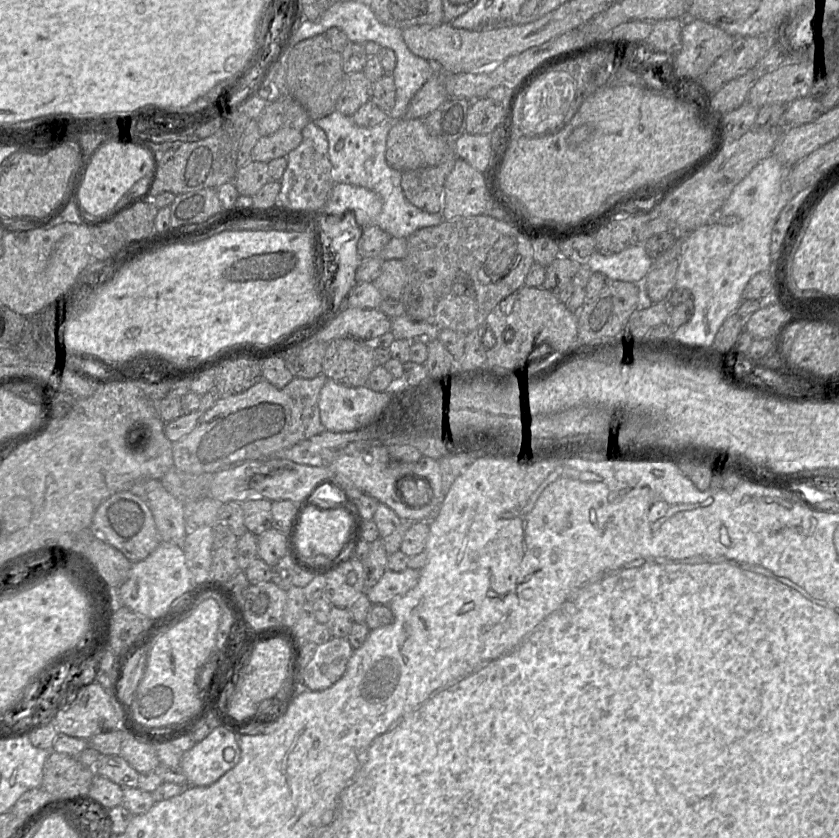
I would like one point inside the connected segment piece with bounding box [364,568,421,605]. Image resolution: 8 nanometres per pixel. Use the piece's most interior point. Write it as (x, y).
(392, 584)

